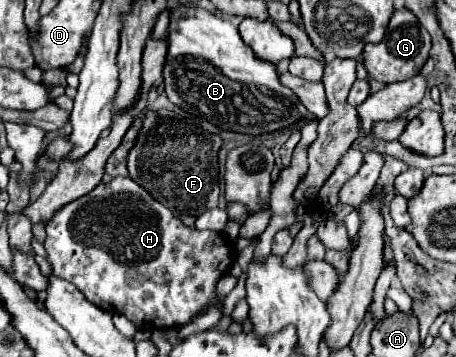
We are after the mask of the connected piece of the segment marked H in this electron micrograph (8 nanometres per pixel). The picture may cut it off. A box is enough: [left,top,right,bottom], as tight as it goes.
[44,176,236,330]

